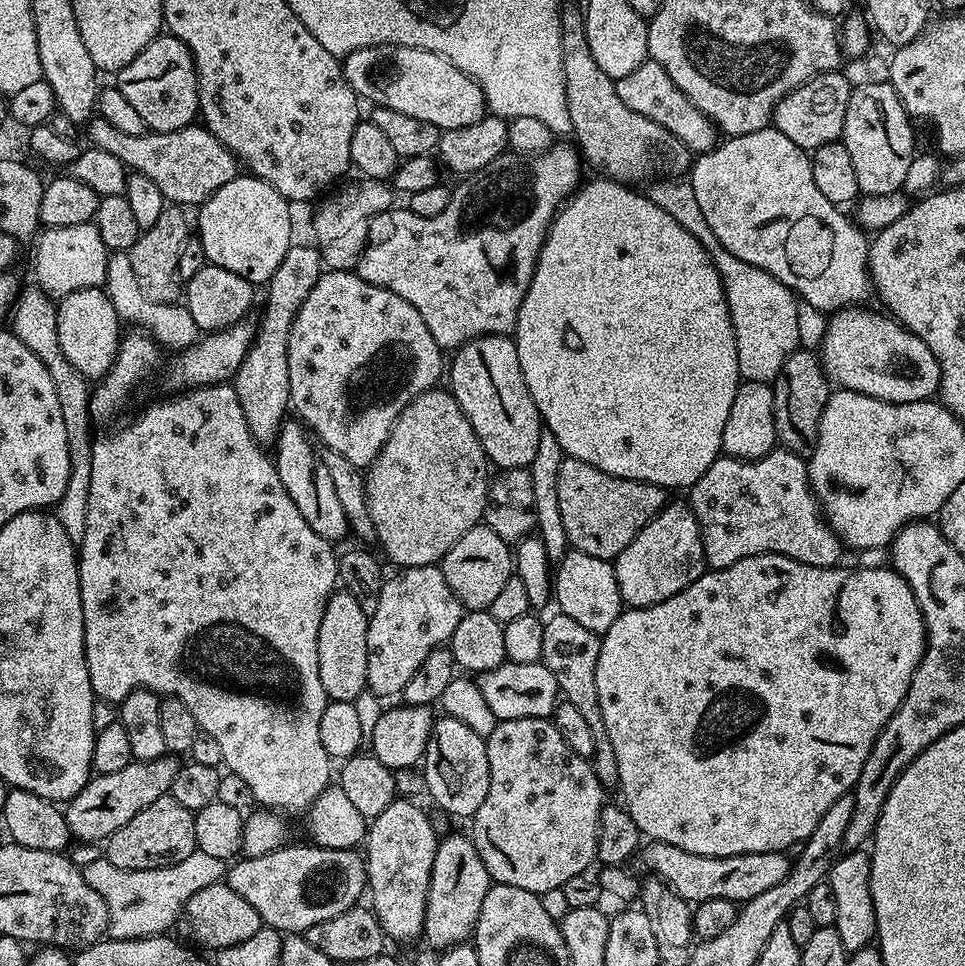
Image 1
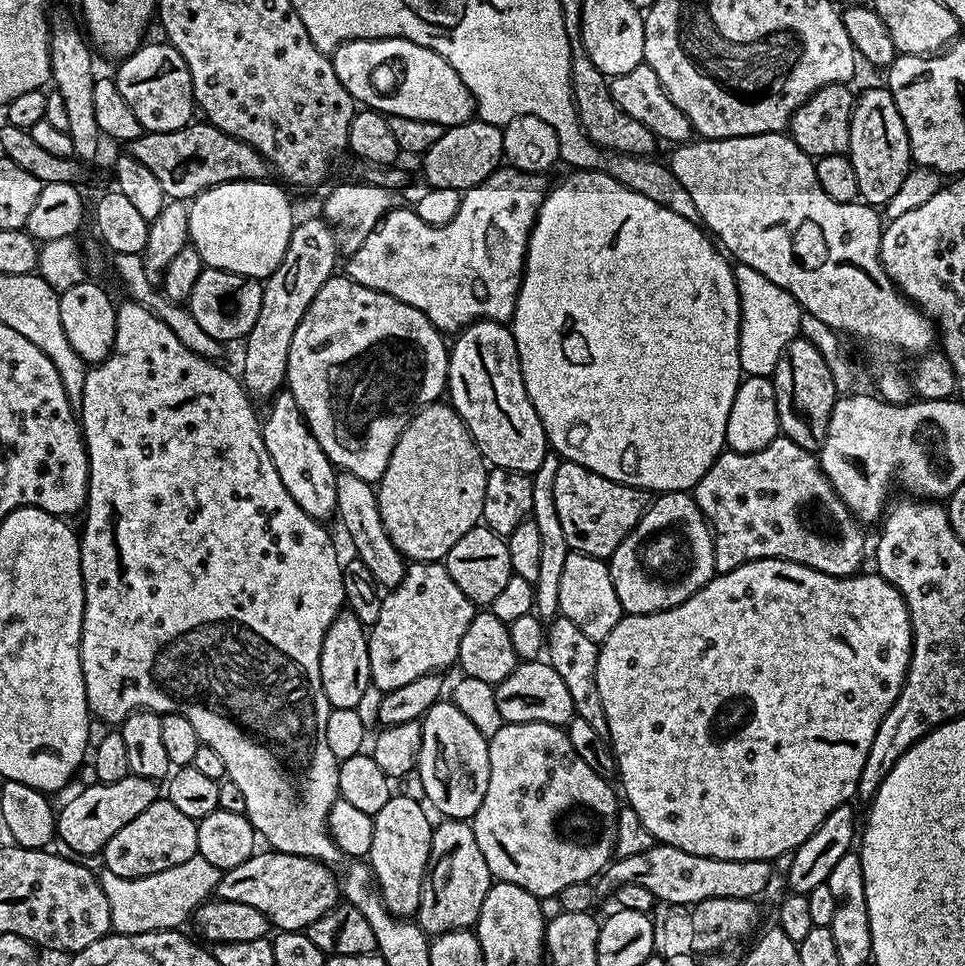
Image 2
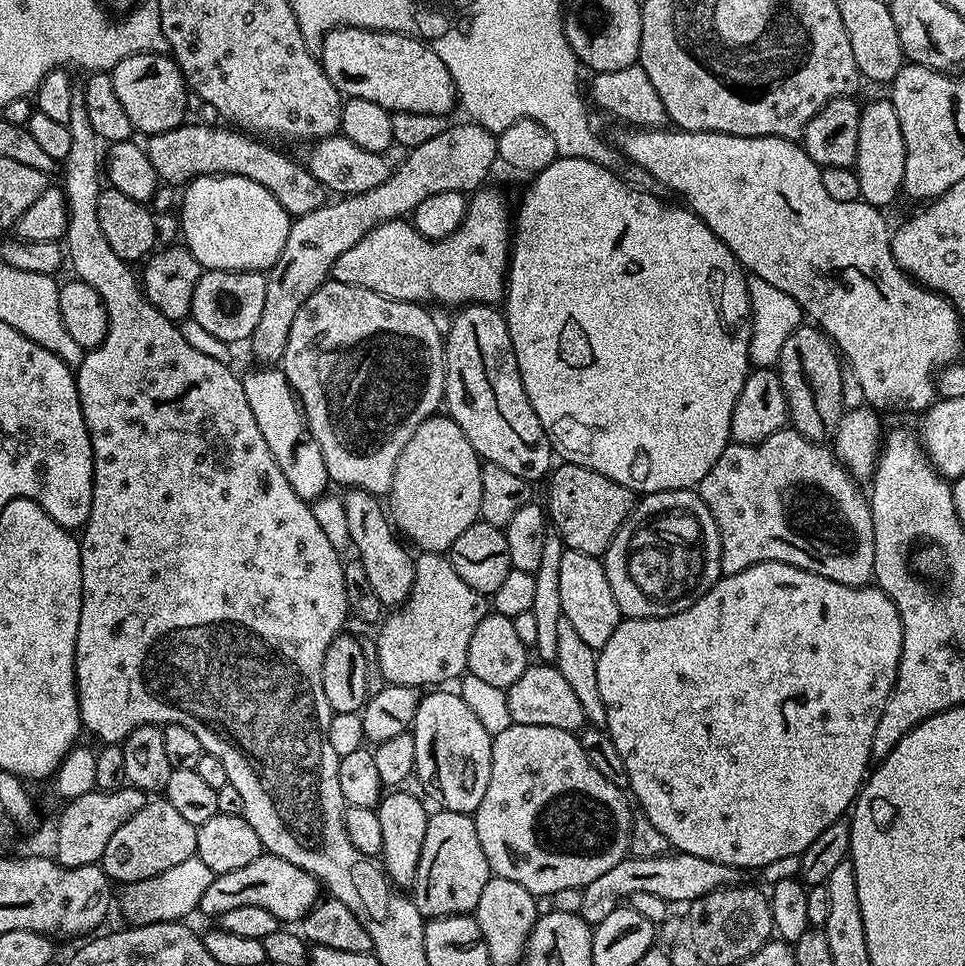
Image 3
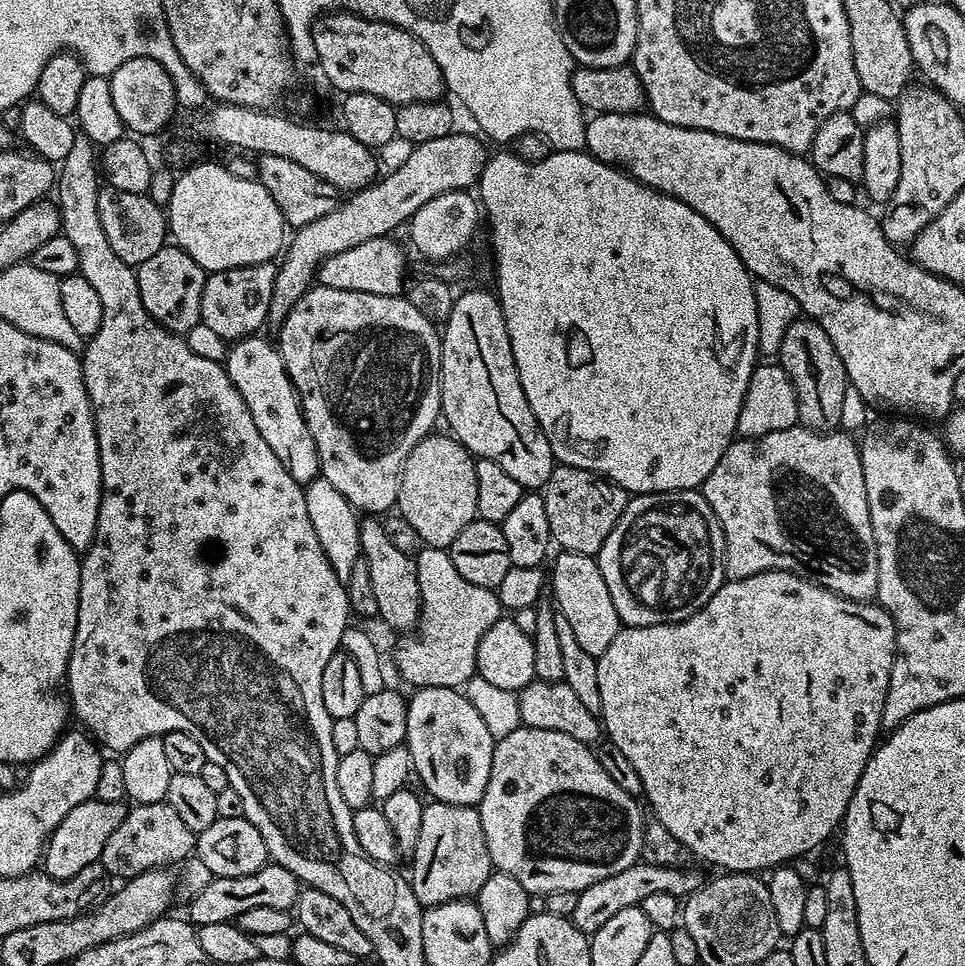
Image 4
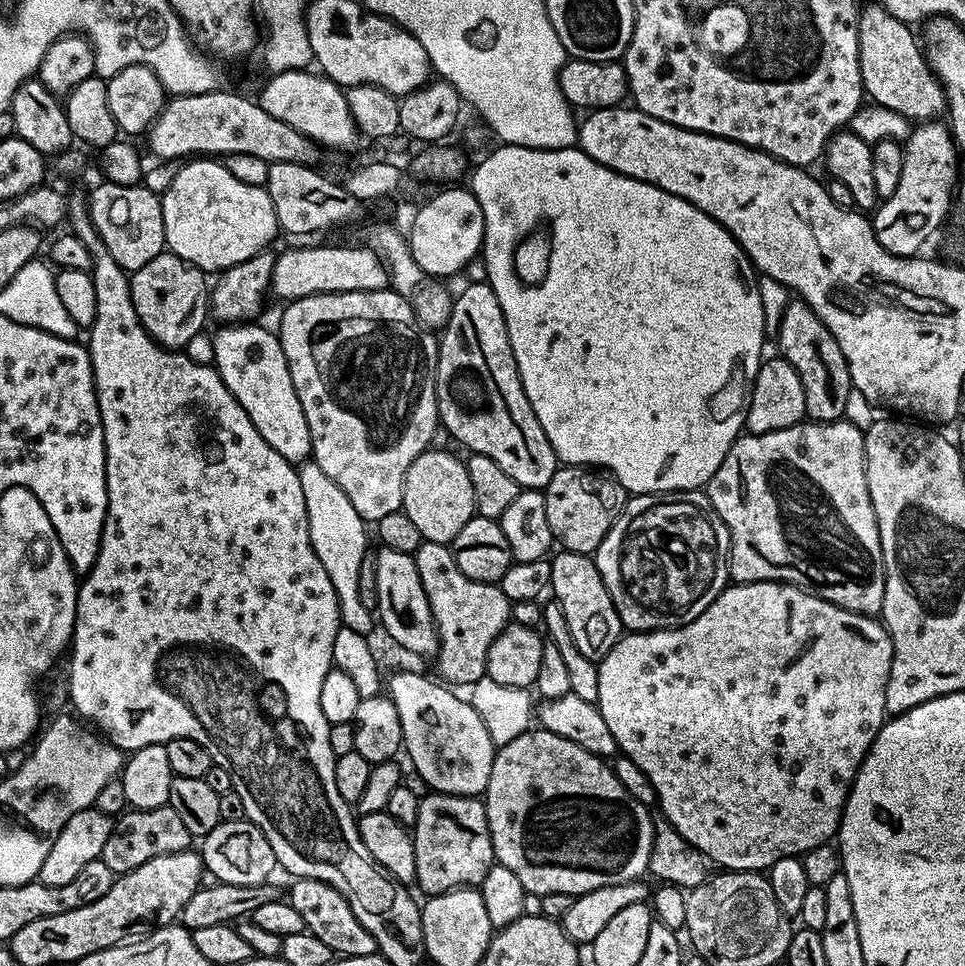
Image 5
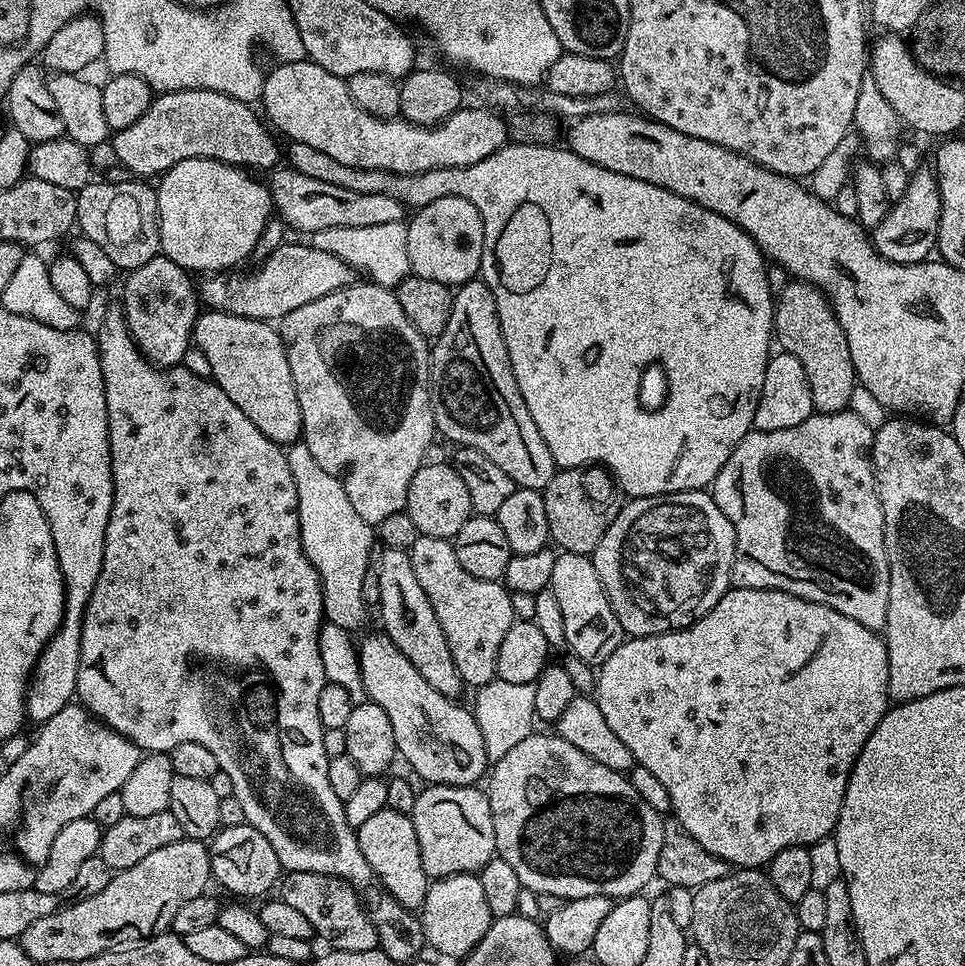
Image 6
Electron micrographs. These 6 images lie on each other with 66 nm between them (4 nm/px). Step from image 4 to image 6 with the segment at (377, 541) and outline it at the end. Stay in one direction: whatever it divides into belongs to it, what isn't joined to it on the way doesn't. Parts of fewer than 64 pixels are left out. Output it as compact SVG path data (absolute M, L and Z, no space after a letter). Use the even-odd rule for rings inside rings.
M384 548L381 551L380 563L375 565L378 572L381 600L378 605L380 620L384 623L383 635L398 646L406 658L410 658L410 666L438 690L438 694L459 697L466 685L458 666L454 666L454 654L450 654L450 646L446 642L446 634L442 634L442 626L438 622L438 614L434 614L434 606L430 606L430 598L426 598L426 590L422 590L422 582L418 582L418 574L414 574L412 558L408 552Z

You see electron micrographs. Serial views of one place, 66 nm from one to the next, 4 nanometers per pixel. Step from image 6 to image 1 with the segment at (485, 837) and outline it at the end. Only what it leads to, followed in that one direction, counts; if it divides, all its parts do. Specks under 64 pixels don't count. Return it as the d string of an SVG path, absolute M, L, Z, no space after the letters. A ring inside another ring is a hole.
M467 835L448 836L439 841L434 854L434 866L430 874L430 890L426 900L426 918L424 919L423 939L428 940L428 944L437 950L450 949L456 945L463 945L473 939L478 922L478 914L482 914L482 902L486 898L488 889L492 887L494 881L486 870L474 842Z

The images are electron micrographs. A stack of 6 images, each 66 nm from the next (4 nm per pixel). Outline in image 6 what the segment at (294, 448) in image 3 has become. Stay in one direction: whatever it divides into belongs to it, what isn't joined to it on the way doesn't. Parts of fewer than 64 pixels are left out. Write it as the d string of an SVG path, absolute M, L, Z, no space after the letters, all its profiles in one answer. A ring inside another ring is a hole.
M204 310L193 327L192 340L194 347L206 354L206 362L210 362L211 379L226 390L230 402L234 402L266 438L281 446L291 446L301 439L302 410L298 406L290 362L279 331L269 321Z

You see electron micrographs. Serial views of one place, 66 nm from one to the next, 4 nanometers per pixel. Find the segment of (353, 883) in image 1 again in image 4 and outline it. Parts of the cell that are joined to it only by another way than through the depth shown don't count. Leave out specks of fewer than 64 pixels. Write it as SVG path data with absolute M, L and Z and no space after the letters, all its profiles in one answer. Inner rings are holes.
M267 863L254 874L242 874L242 878L213 876L208 886L187 901L187 919L196 926L210 926L210 922L235 921L254 906L274 906L274 910L292 910L300 898L302 885L290 870L281 864Z

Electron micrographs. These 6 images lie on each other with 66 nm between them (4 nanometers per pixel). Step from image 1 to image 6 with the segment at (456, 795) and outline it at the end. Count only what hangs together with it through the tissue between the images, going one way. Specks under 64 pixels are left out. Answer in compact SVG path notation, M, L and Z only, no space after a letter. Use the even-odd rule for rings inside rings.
M383 634L368 636L358 644L360 653L360 669L364 685L368 691L368 700L380 704L386 710L386 718L390 718L390 726L394 726L394 742L396 751L405 760L407 767L422 774L422 778L429 784L445 784L446 786L476 786L485 779L490 768L490 761L486 754L486 742L482 742L482 730L478 730L478 722L471 711L464 708L453 697L438 694L414 666L410 666L410 658L390 642L390 638Z

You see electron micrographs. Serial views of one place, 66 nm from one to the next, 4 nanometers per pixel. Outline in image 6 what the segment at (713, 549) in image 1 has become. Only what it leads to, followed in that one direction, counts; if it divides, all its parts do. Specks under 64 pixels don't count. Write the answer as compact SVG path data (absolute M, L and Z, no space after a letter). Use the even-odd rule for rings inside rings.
M850 410L842 412L821 412L806 418L806 422L798 422L798 426L790 426L790 430L770 430L769 432L750 431L739 440L726 458L726 466L718 470L710 485L712 501L730 518L736 535L736 549L732 563L731 583L737 588L761 588L762 590L778 590L786 594L794 594L803 600L818 602L838 610L838 614L846 614L846 618L854 618L854 622L862 622L870 631L879 633L886 622L886 610L890 606L890 566L888 551L884 541L884 519L882 518L882 502L876 489L876 472L872 469L872 438L874 430L858 418Z

